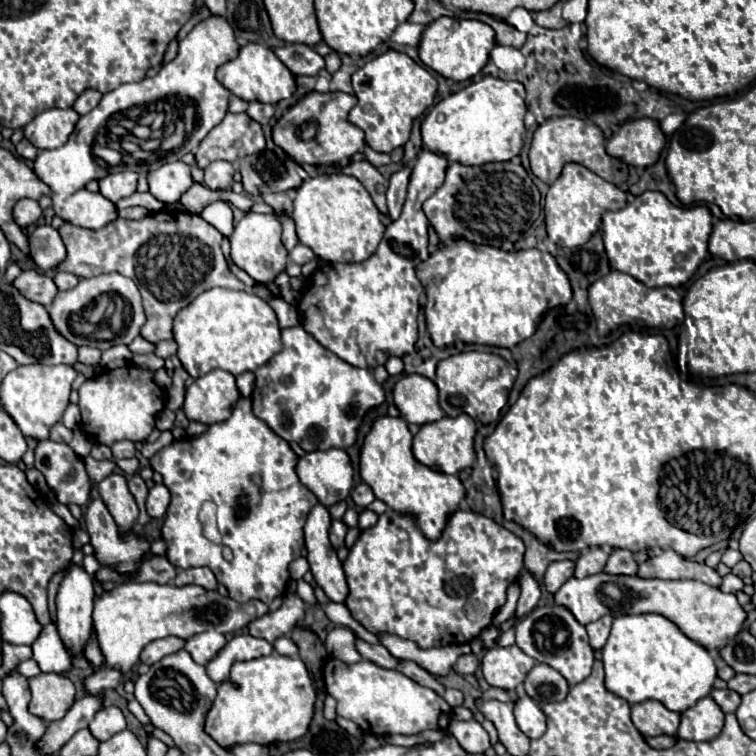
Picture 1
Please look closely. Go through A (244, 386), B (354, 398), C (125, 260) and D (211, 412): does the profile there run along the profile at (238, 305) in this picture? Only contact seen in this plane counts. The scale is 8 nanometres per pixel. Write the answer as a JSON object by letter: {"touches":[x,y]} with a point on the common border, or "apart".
{"A":{"touches":[245,371]},"B":{"touches":[274,353]},"C":{"touches":[198,295]},"D":{"touches":[219,369]}}

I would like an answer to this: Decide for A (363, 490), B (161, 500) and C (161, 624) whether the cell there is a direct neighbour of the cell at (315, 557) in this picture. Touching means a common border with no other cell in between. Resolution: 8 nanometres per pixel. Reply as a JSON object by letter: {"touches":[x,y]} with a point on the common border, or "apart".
{"A":"apart","B":"apart","C":"apart"}

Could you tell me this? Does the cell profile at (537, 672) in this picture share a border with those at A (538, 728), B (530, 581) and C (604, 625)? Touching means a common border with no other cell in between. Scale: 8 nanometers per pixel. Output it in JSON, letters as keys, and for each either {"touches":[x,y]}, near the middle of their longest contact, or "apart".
{"A":{"touches":[533,699]},"B":"apart","C":"apart"}

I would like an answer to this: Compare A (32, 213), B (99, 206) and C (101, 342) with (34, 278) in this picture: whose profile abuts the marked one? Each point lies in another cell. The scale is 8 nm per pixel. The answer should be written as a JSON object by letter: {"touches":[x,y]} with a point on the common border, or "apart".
{"A":"apart","B":"apart","C":{"touches":[52,299]}}

